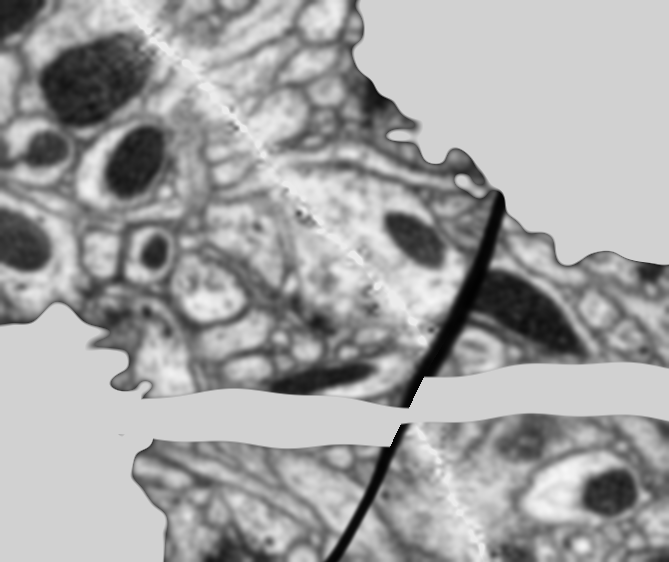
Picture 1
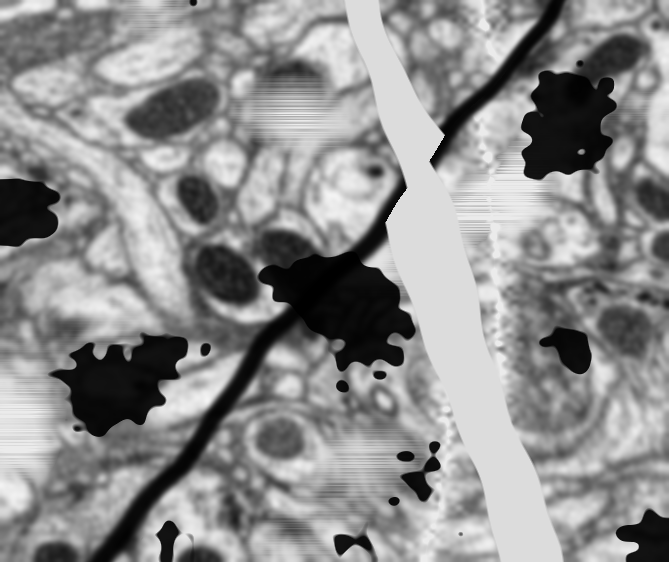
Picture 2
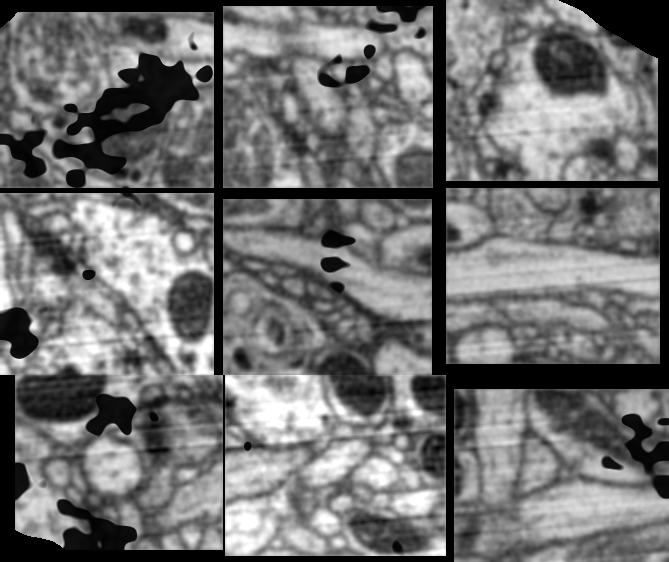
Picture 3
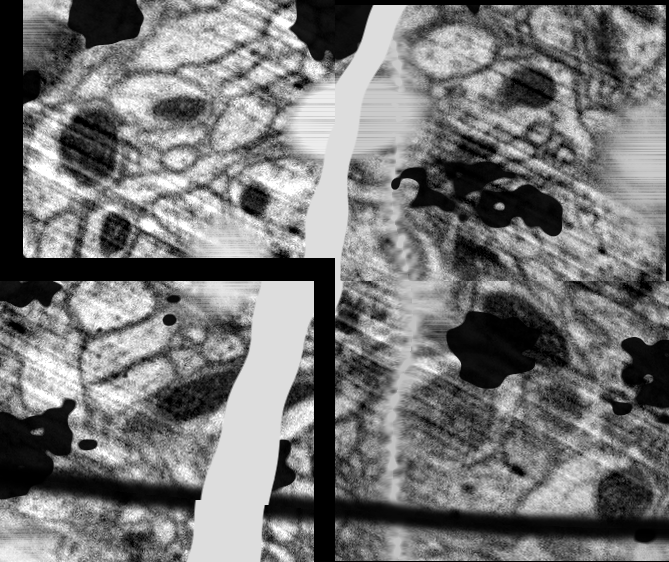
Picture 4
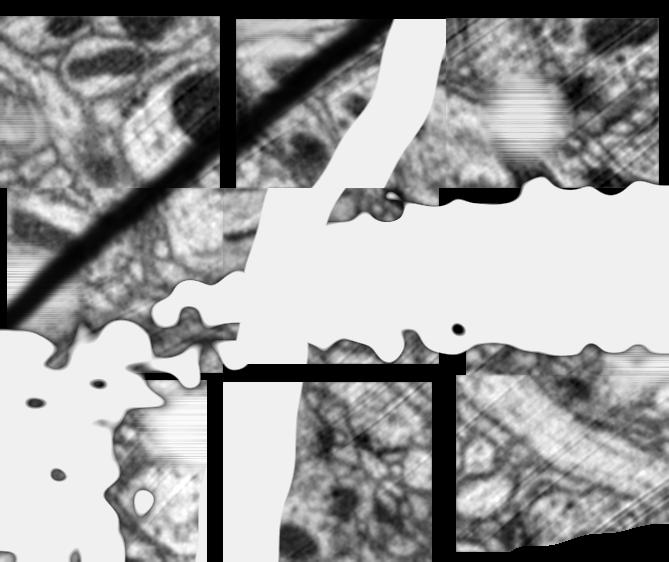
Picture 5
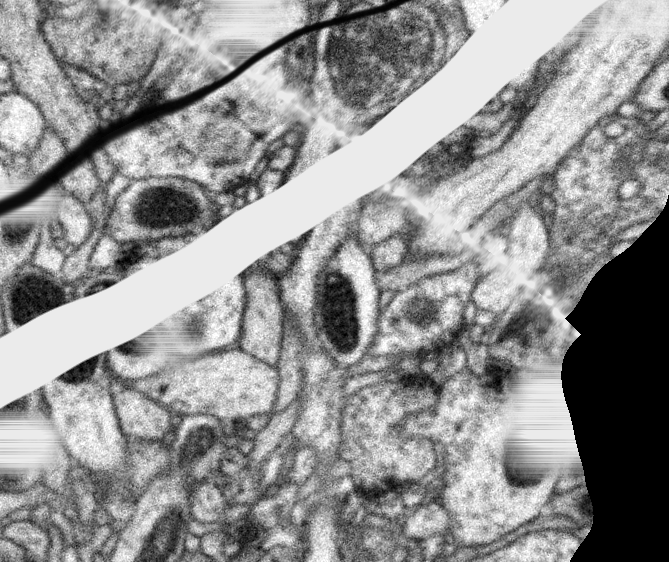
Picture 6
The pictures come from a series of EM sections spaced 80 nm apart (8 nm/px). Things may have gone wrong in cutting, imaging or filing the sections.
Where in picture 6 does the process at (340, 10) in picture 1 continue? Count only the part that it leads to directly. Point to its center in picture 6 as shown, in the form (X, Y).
(17, 123)

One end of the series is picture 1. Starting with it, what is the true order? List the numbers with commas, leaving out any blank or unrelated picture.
1, 4, 5, 6, 3, 2

